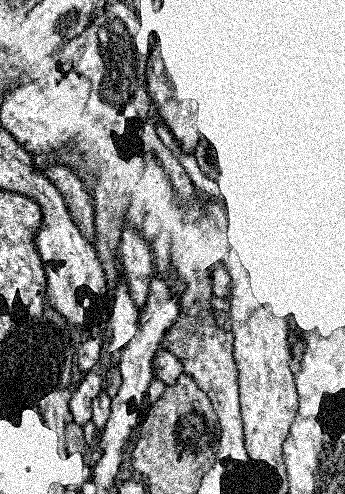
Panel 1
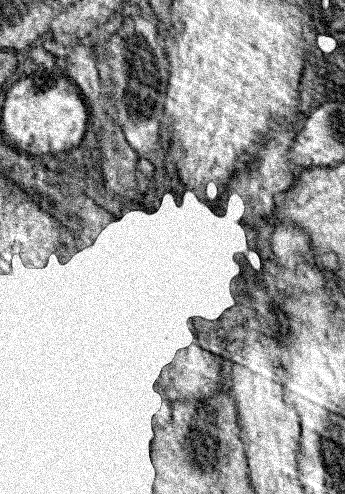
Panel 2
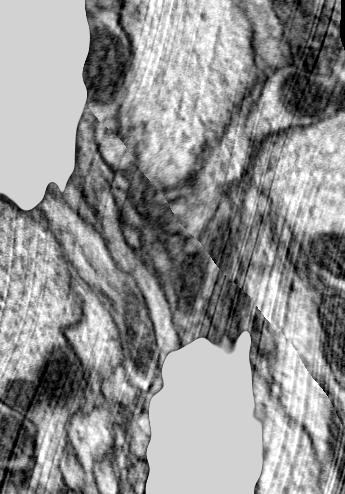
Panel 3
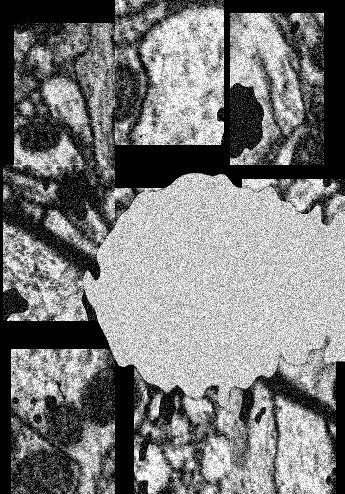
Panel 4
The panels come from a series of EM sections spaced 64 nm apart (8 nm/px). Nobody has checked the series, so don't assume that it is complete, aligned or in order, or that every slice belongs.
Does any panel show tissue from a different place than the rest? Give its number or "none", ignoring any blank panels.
none

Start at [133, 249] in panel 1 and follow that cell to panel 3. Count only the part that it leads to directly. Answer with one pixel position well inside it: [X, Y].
[109, 227]

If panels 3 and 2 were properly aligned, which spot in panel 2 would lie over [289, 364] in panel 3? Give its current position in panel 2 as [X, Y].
[297, 349]

